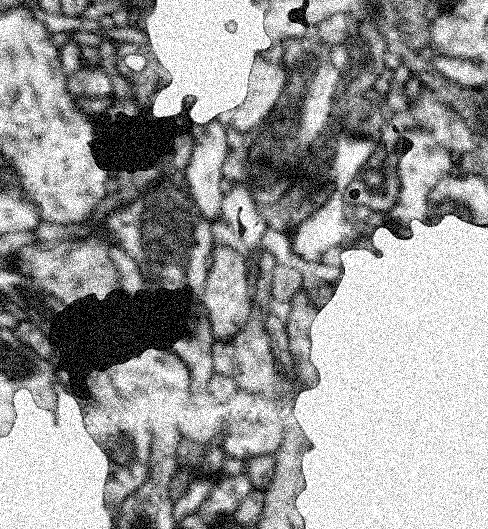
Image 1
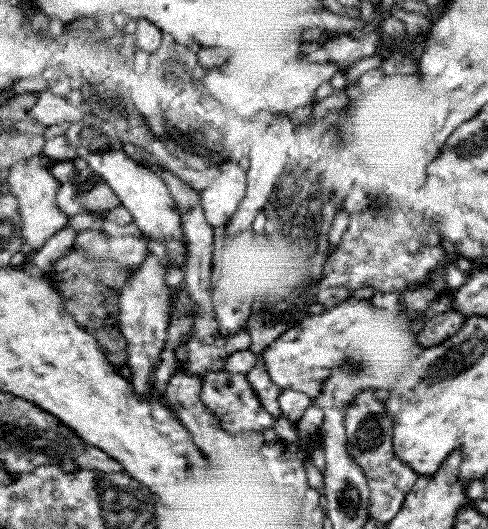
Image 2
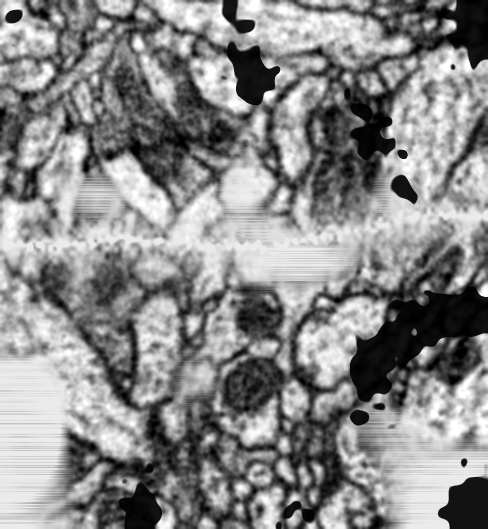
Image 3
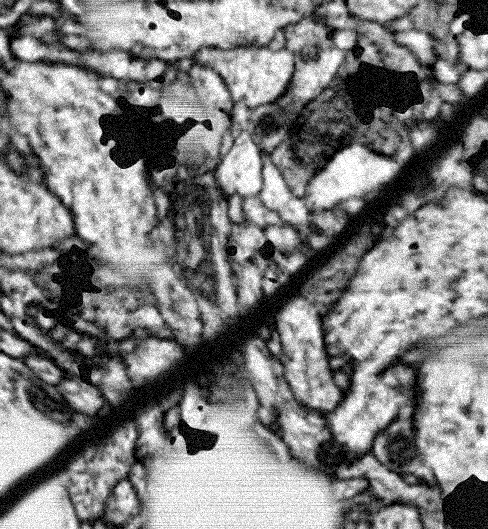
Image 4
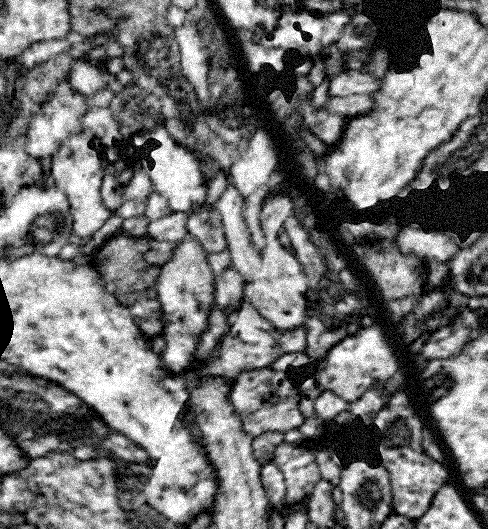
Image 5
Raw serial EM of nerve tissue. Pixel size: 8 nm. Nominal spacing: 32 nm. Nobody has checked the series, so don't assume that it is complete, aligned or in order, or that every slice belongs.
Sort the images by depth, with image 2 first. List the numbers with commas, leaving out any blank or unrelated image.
2, 5, 1, 3, 4

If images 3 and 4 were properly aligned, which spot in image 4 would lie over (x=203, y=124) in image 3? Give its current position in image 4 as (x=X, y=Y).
(x=276, y=114)

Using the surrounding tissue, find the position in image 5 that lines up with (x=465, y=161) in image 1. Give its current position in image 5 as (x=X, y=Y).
(x=37, y=168)

